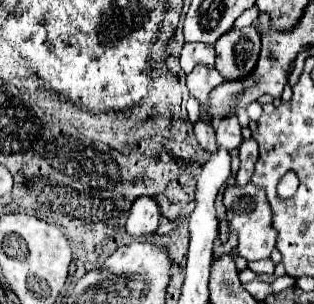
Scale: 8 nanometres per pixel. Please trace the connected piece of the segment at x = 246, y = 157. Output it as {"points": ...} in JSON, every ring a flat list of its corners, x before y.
{"points":[[253,138,243,140,241,146,239,146,239,160,241,160,241,168,239,168,239,172,237,172,237,184,239,184,239,186,245,186,245,182,251,180,257,158,259,158,257,142,255,142]]}

